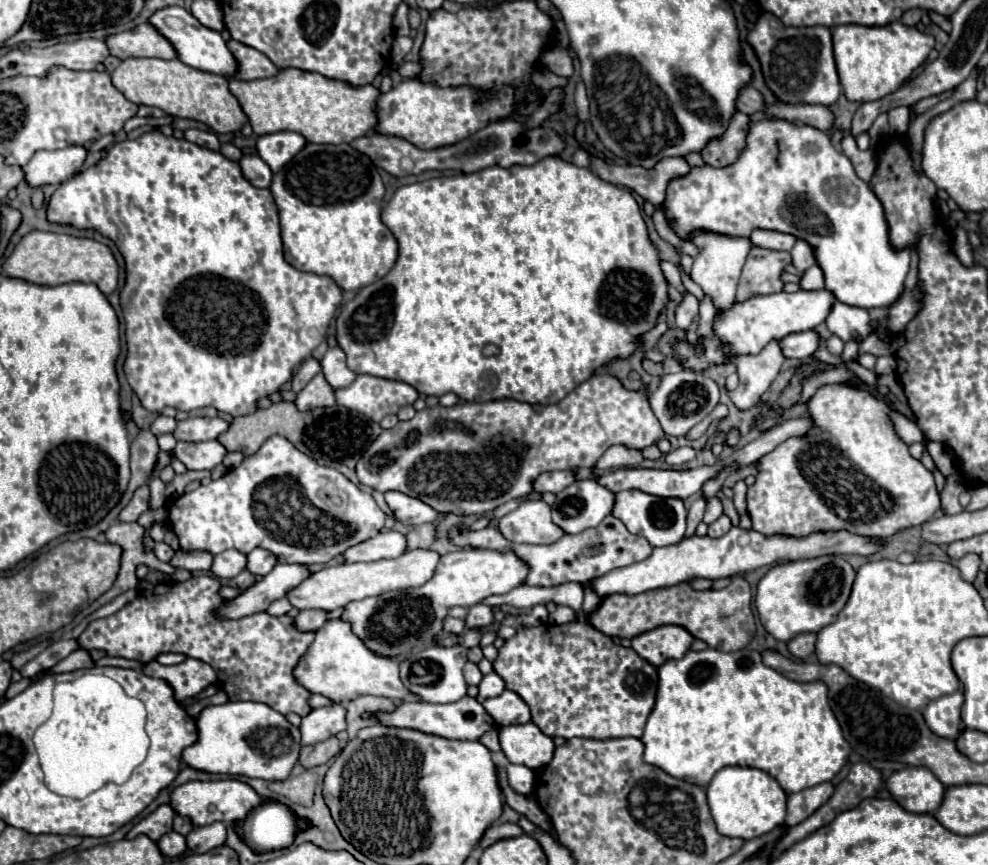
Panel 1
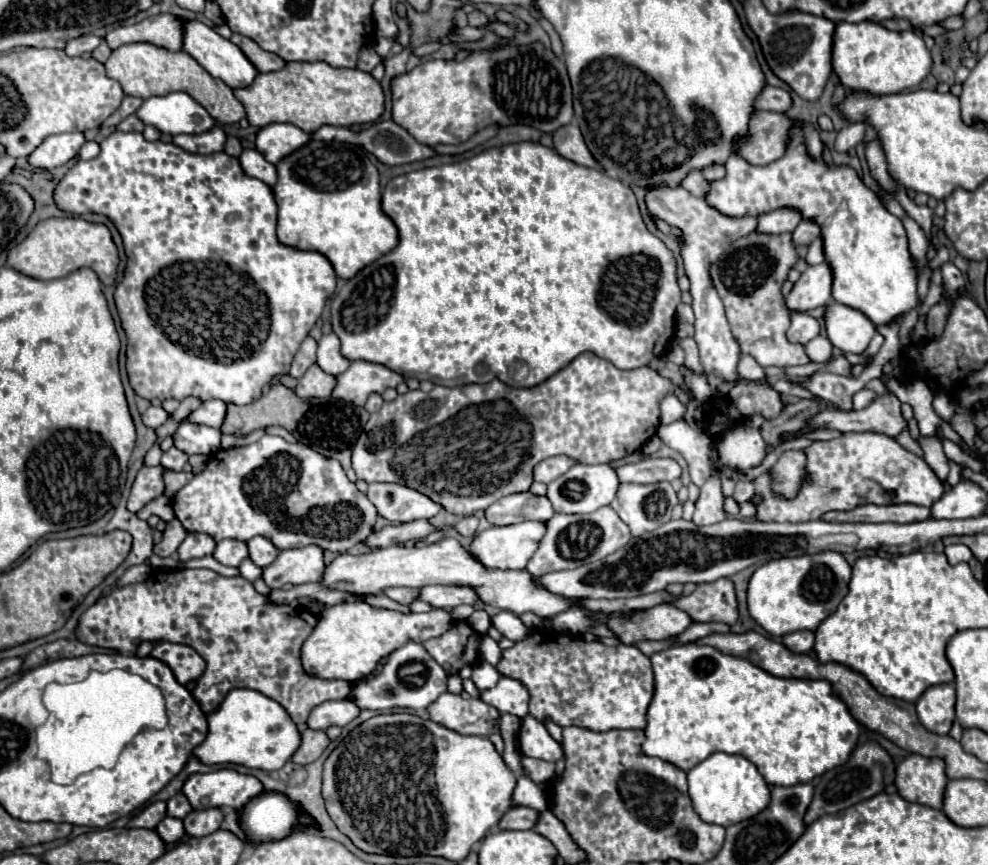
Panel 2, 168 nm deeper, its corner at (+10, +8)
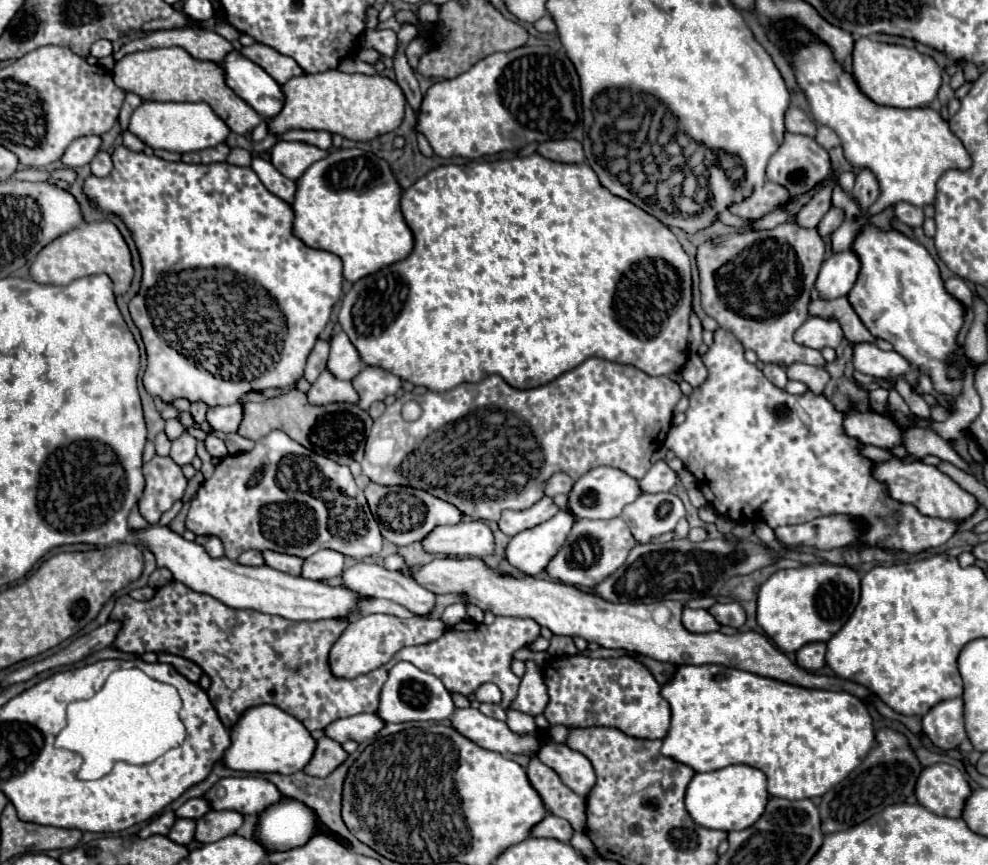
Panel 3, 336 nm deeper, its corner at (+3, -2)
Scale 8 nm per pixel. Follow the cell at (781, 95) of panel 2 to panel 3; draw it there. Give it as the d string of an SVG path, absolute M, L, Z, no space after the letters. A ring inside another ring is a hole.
M791 107L785 115L785 127L789 133L797 133L797 135L809 135L809 137L815 137L815 123L813 119L803 113L799 107Z

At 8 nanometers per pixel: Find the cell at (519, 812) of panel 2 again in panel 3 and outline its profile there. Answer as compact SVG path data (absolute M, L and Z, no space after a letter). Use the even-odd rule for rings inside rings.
M547 815L539 825L533 827L533 837L553 837L557 841L569 843L571 835L573 835L573 827L557 815Z

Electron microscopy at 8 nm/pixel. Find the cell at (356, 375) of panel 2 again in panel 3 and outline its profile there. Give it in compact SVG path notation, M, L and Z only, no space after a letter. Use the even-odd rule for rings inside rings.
M365 367L355 379L353 387L359 393L359 407L369 409L373 401L383 401L401 389L401 379L381 367Z

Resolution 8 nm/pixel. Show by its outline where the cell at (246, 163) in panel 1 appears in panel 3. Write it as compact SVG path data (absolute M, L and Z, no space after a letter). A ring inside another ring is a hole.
M255 157L255 159L251 161L251 169L259 175L261 183L263 183L273 195L281 197L281 199L287 201L287 203L293 203L295 191L297 191L295 181L283 177L283 175L273 167L271 161L265 161L265 159L261 159L261 157Z

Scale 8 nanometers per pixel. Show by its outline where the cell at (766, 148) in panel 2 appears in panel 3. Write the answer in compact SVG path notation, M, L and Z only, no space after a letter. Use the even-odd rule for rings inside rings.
M787 133L783 145L779 147L779 151L771 157L771 163L767 165L767 179L771 183L785 187L789 191L789 201L795 201L799 195L815 189L821 181L825 181L829 171L831 171L829 153L815 139Z

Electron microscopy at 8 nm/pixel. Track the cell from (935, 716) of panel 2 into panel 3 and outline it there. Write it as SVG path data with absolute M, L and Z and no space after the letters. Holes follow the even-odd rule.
M963 699L937 703L923 719L923 733L941 749L957 749L967 737L963 727Z

